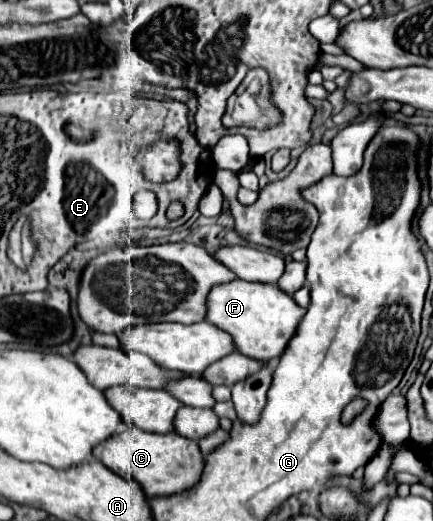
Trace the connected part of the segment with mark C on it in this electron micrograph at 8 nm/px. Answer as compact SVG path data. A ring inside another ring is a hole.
M128 427L126 431L118 433L118 437L110 437L110 441L104 441L98 445L98 449L94 449L94 455L114 473L138 481L148 497L184 493L200 481L204 471L204 455L196 441L190 441L178 433L146 433L138 427Z

